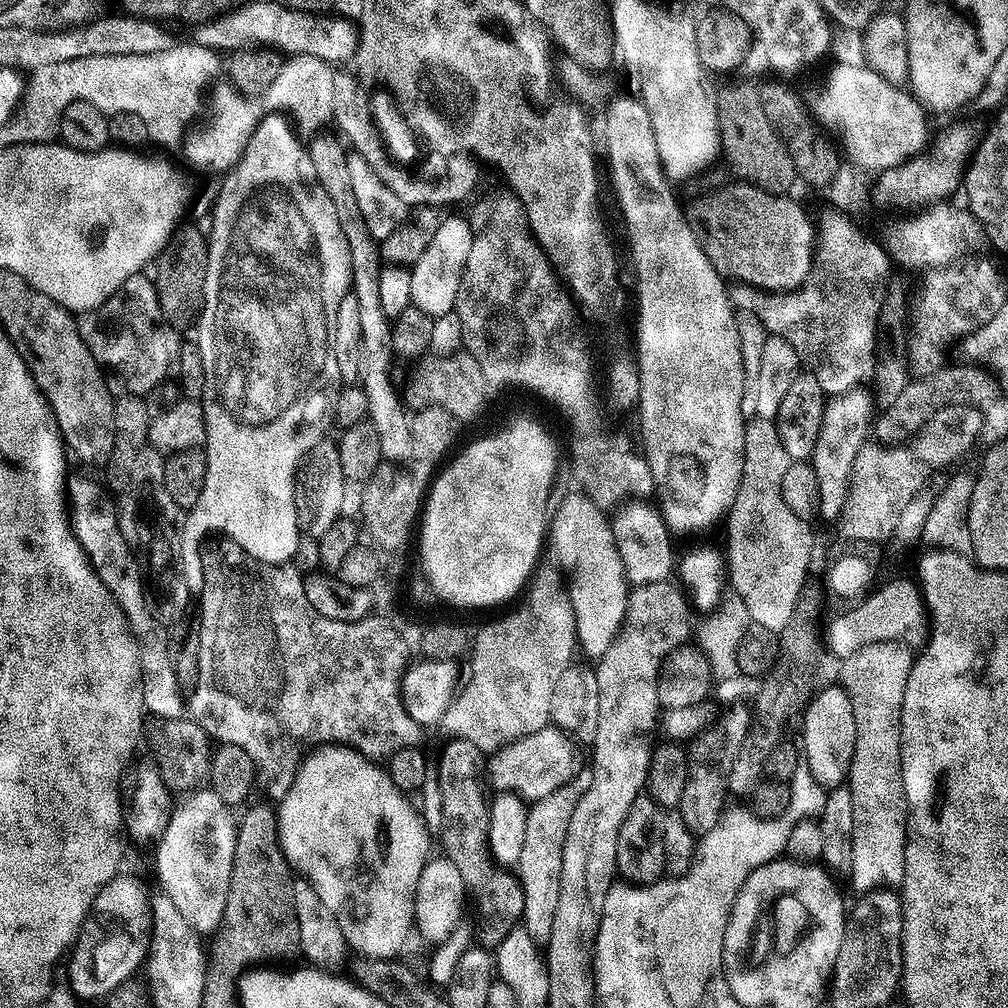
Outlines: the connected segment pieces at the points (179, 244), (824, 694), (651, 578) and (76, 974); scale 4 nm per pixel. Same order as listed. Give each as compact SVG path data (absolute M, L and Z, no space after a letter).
M179 227L158 257L160 269L154 275L156 293L165 322L177 330L191 329L197 323L204 302L208 242L203 231Z
M839 686L822 688L813 695L802 713L802 721L804 720L802 756L806 761L806 771L814 774L816 781L825 790L831 790L841 787L847 781L850 762L854 758L856 727L854 706L850 706L850 698L844 693L844 689Z
M652 502L625 503L615 513L617 516L613 515L610 520L614 542L618 546L618 554L622 558L624 577L632 586L662 582L671 577L672 570L674 572L674 560L672 564L673 533L669 532L664 517L660 515L659 507L655 503L648 503Z
M118 874L98 894L70 952L67 981L81 1001L107 998L118 985L133 979L145 963L152 935L152 906L147 892L132 876Z

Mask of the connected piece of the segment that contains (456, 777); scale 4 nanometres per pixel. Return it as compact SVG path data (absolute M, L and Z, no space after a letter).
M459 738L453 740L440 752L440 793L442 794L442 814L444 821L438 833L438 839L444 843L443 855L454 866L458 866L458 874L462 874L462 882L470 893L470 904L476 907L476 924L474 936L485 949L496 950L504 939L521 923L524 914L524 887L520 885L520 877L515 871L505 870L493 859L488 844L488 810L490 796L484 793L486 788L486 756L474 742L466 742Z

